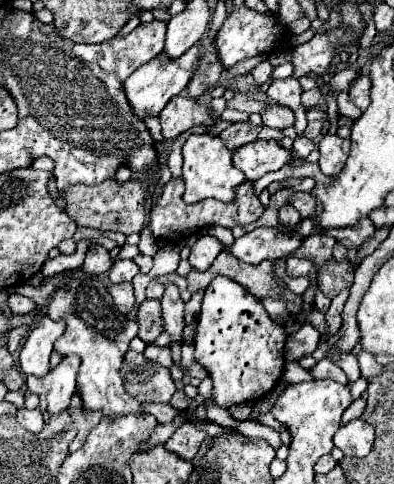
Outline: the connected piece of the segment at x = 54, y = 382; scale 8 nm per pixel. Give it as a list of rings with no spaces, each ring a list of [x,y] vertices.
[[[70,354],[62,358],[62,362],[52,368],[44,378],[28,376],[26,386],[32,394],[48,400],[48,412],[58,414],[70,406],[70,398],[76,392],[76,374],[80,368],[80,358]]]

